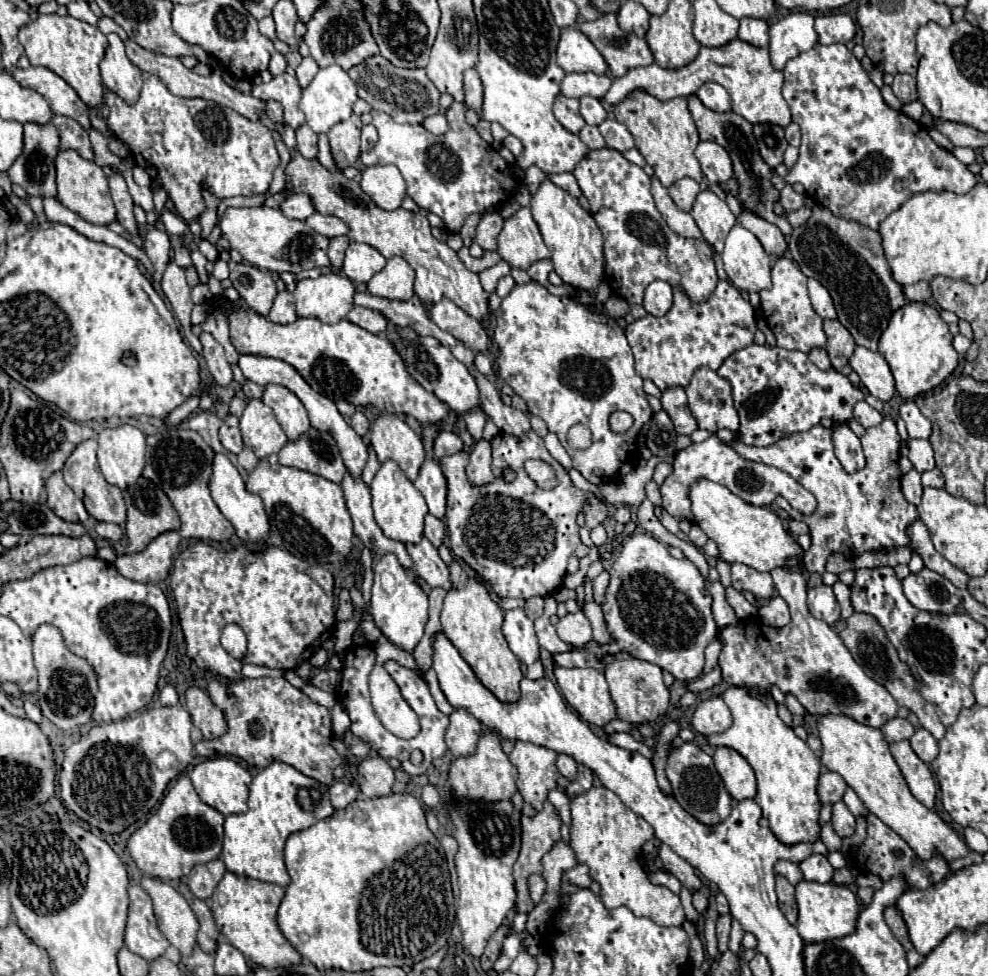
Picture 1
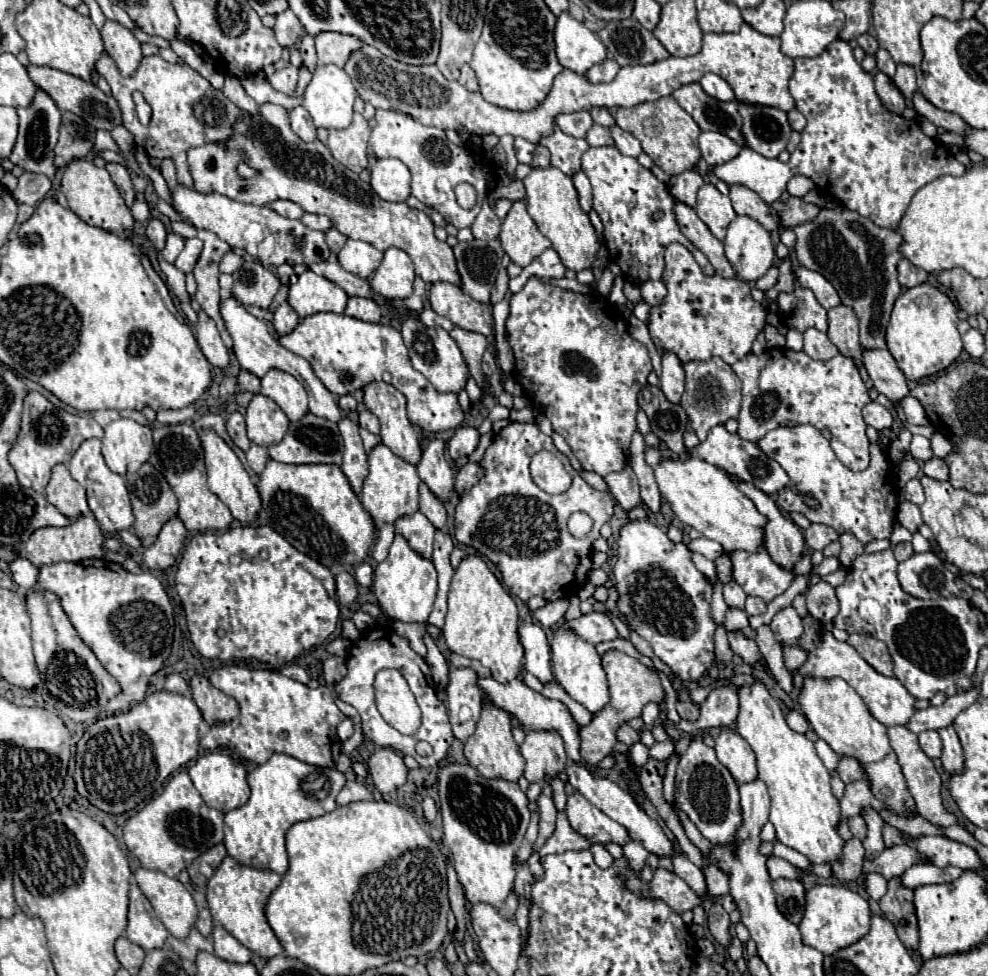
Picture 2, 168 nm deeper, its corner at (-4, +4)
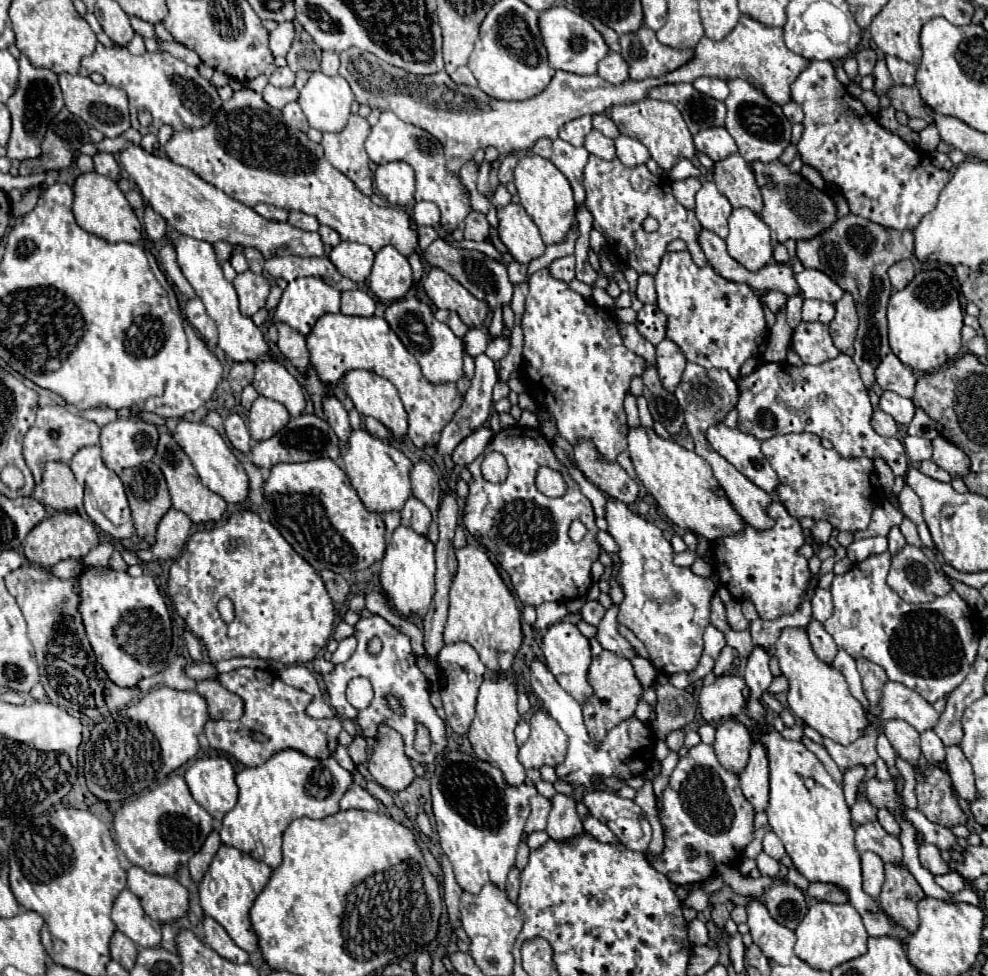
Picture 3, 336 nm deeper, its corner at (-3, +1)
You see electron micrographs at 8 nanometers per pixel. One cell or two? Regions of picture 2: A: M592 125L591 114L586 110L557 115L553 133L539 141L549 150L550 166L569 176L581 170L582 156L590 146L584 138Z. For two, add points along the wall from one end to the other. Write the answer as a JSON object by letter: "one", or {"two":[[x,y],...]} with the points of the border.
{"A":{"two":[[555,125],[571,136],[583,138]]}}

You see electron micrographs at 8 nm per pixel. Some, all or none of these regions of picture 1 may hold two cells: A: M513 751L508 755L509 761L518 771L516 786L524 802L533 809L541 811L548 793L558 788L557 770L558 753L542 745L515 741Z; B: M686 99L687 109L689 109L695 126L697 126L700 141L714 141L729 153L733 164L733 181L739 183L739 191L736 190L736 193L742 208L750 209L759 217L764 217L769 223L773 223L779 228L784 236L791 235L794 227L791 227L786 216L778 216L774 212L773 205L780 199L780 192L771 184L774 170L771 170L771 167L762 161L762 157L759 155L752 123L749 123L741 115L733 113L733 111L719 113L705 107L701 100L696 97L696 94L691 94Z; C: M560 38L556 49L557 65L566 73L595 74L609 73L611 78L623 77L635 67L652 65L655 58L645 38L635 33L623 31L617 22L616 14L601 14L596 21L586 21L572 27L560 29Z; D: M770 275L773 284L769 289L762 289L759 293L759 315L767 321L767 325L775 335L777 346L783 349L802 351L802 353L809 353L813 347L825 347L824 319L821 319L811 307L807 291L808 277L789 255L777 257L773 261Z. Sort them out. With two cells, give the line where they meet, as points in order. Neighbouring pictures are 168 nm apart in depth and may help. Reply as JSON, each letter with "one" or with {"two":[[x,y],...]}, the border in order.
{"A":"one","B":"one","C":{"two":[[575,28],[578,28],[589,39],[603,57],[608,72]]},"D":"one"}

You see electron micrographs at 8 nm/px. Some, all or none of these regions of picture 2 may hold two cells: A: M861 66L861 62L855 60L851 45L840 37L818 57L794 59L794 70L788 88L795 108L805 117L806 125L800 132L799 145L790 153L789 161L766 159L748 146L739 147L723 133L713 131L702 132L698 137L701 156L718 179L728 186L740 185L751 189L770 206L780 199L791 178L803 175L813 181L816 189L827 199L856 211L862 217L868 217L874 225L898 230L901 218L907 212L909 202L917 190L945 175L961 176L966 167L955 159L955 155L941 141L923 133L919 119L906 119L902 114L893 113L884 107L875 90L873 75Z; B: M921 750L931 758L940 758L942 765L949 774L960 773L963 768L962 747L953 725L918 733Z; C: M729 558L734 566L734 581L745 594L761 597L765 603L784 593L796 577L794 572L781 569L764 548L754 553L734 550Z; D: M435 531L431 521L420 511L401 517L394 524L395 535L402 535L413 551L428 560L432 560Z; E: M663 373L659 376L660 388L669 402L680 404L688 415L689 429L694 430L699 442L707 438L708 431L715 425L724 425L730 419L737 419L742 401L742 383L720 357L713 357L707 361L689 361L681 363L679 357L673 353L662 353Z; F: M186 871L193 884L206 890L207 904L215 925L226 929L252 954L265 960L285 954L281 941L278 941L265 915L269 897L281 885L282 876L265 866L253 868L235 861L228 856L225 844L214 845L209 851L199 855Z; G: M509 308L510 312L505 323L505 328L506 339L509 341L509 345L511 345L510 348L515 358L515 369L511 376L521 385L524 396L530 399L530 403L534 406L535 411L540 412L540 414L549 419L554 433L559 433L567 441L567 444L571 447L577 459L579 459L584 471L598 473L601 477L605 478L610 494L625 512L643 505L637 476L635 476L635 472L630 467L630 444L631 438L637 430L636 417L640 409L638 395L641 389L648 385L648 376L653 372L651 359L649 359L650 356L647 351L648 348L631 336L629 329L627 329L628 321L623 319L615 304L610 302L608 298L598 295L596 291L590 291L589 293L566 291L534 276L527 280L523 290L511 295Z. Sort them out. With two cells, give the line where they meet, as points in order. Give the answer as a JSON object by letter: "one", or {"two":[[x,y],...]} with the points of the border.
{"A":{"two":[[742,148],[735,156],[711,169]]},"B":{"two":[[937,730],[936,732],[941,741],[941,758]]},"C":"one","D":"one","E":{"two":[[684,364],[684,390],[679,401],[680,403]]},"F":{"two":[[227,856],[216,867],[214,873],[208,879],[205,888]]},"G":{"two":[[629,464],[618,471],[609,472],[605,477]]}}

